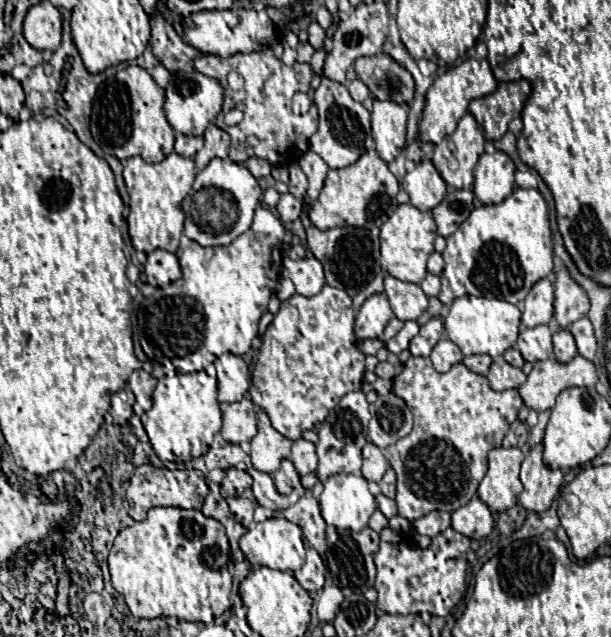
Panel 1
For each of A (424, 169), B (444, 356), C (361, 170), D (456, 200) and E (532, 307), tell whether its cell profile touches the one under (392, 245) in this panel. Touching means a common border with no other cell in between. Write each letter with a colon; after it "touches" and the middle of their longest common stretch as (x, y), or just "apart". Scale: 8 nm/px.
A: touches (418, 208)
B: apart
C: touches (390, 215)
D: touches (434, 222)
E: apart

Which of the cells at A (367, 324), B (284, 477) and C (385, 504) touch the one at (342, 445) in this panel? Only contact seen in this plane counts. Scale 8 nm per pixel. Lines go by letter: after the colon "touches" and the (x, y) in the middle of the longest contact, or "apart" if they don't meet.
A: apart
B: apart
C: apart

